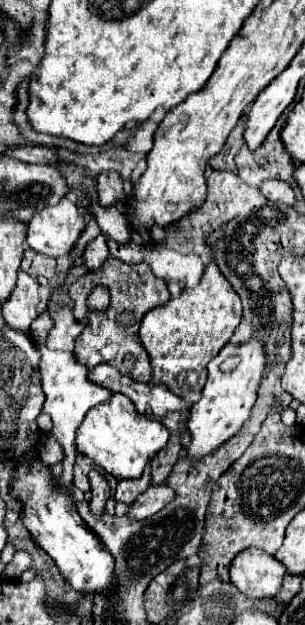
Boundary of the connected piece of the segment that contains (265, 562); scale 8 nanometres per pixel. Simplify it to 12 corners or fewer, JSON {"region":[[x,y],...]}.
{"region":[[258,547],[240,551],[230,581],[256,599],[272,599],[286,567]]}

